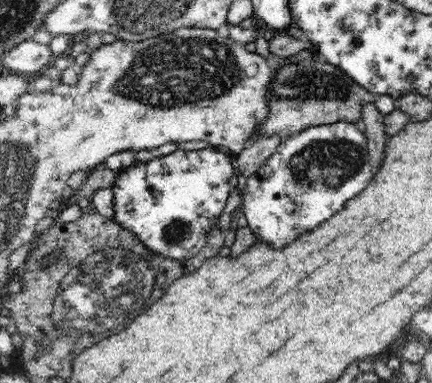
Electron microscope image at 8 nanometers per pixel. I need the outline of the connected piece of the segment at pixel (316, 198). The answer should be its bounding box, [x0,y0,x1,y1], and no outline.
[243,122,374,248]

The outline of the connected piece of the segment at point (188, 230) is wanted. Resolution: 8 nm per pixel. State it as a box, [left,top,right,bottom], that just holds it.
[111,146,234,260]

